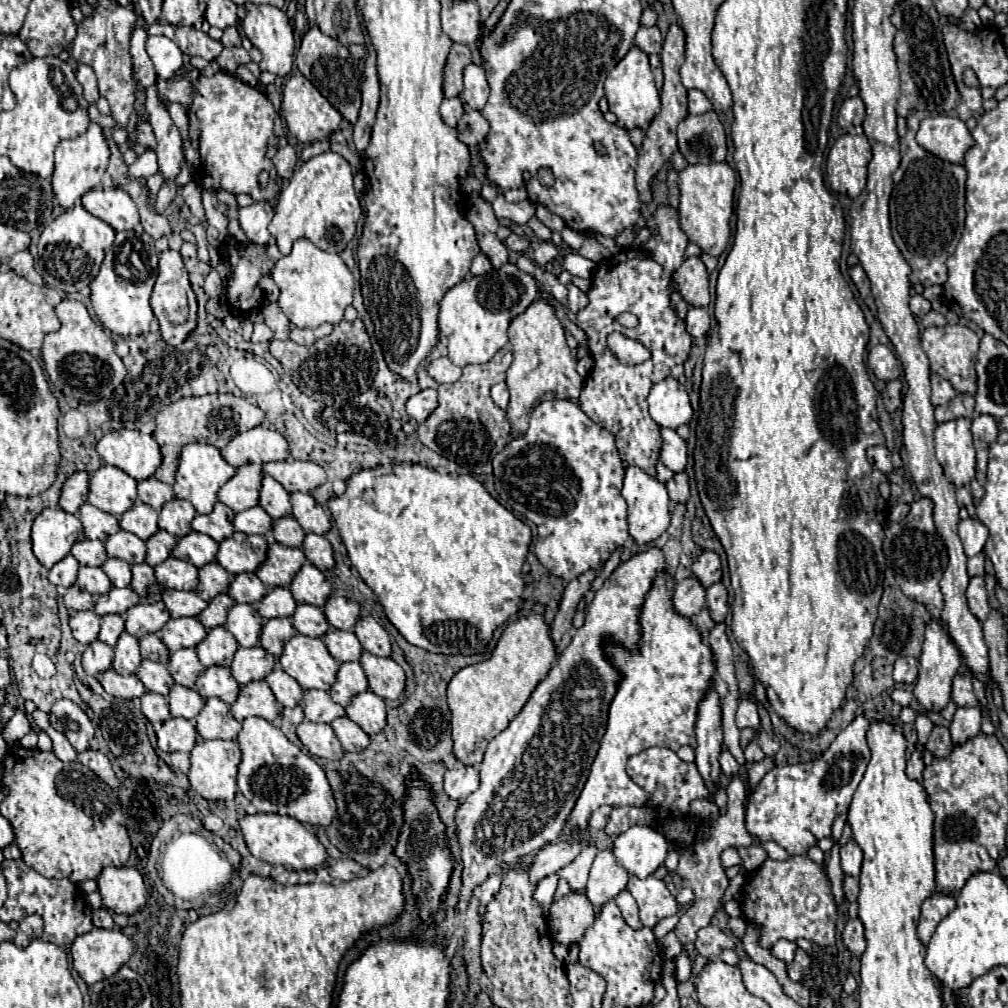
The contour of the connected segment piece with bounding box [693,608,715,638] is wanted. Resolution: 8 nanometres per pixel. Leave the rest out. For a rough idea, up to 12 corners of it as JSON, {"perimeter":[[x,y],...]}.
{"perimeter":[[707,608],[695,616],[693,624],[703,638],[709,636],[709,630],[715,626]]}

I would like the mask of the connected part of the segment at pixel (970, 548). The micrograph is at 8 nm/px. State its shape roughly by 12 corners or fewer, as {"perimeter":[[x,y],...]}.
{"perimeter":[[979,520],[959,522],[959,538],[967,556],[979,554],[989,530]]}

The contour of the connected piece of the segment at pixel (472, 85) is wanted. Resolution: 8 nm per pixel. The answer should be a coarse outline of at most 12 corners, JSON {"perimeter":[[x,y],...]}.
{"perimeter":[[467,64],[461,100],[481,110],[489,98],[485,70]]}

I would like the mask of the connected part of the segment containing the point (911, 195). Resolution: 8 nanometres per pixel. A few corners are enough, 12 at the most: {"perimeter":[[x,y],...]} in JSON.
{"perimeter":[[907,118],[891,232],[911,284],[943,284],[965,226],[961,164]]}

